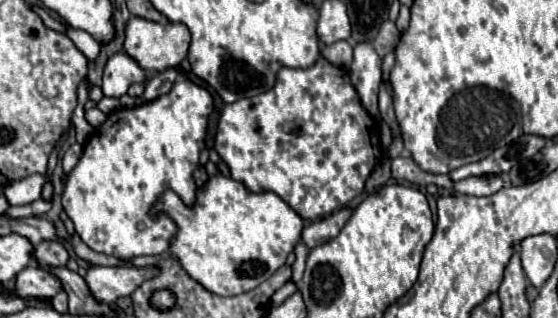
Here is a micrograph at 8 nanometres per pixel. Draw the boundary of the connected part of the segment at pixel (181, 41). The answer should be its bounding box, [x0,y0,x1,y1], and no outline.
[124,16,190,72]

